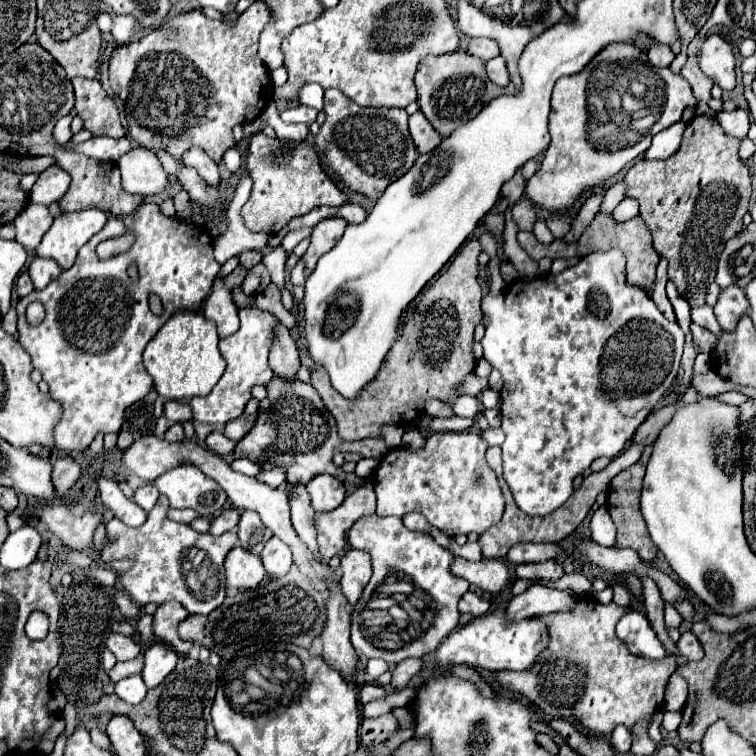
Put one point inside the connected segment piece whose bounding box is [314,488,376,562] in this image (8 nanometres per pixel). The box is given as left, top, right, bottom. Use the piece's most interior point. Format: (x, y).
(331, 527)

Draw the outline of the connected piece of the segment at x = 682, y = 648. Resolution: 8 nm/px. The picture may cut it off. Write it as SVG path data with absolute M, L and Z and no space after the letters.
M684 632L678 640L678 656L684 660L700 660L704 656L704 650L698 642L698 638L692 632Z

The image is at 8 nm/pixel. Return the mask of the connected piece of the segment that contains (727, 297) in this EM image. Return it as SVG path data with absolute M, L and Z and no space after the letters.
M734 284L734 286L728 286L720 292L718 302L714 306L714 314L716 314L720 328L724 332L732 332L738 326L738 320L744 314L748 314L748 308L750 306L748 306L748 298L746 298L744 288L738 288Z

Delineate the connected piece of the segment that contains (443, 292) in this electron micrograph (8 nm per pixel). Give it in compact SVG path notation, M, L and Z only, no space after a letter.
M478 238L458 250L452 264L422 296L414 314L404 322L396 346L386 356L382 370L370 386L360 394L358 400L346 402L332 386L324 368L312 372L312 386L320 394L328 412L336 418L338 434L342 440L382 438L382 428L388 424L412 424L422 412L430 398L448 402L450 406L460 396L464 378L474 370L476 358L472 354L472 332L482 320L480 300L482 288L478 282L478 254L482 246Z

